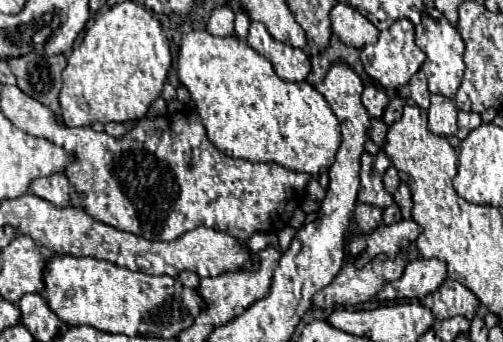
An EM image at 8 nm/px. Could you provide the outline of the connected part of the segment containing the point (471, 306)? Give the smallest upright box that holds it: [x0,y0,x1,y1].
[421,278,479,320]

